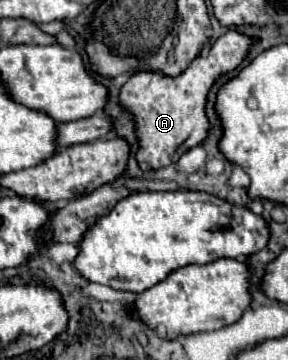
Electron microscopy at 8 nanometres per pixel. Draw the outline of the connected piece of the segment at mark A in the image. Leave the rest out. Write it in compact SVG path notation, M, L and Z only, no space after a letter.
M228 30L214 42L206 58L198 56L180 76L170 78L160 72L138 72L120 88L118 102L134 116L134 132L138 138L136 160L142 170L172 166L184 152L198 146L206 138L210 130L210 122L204 114L206 94L220 74L234 70L244 60L250 44L252 40L248 36Z

